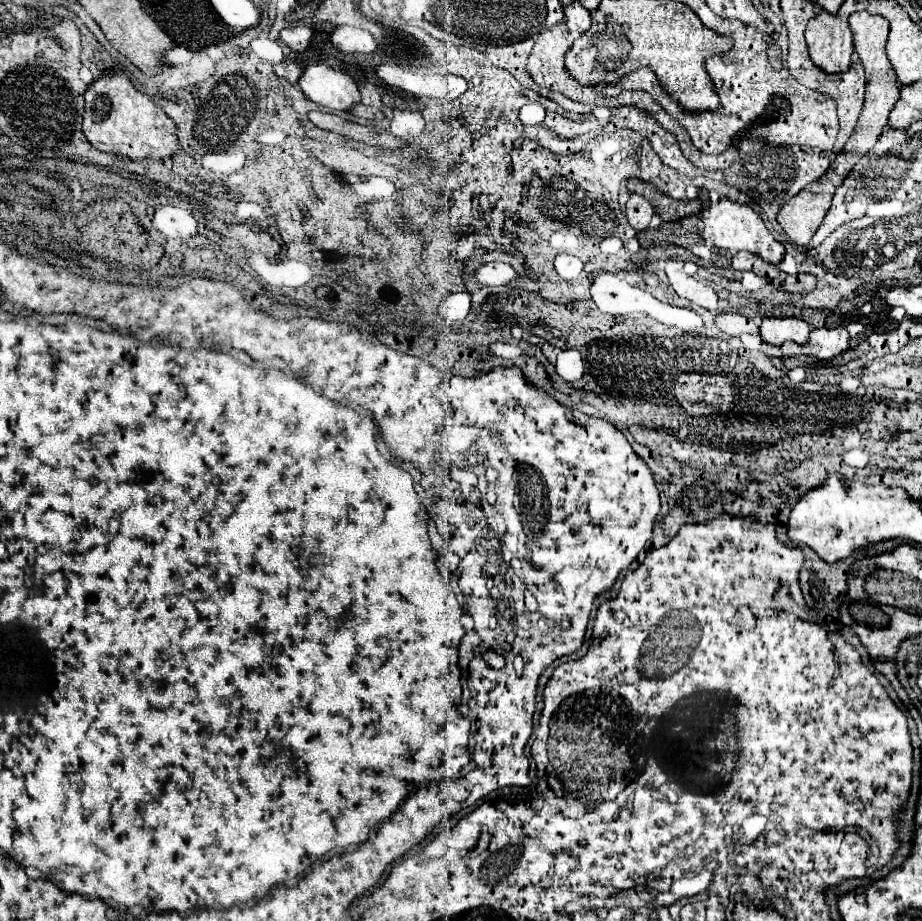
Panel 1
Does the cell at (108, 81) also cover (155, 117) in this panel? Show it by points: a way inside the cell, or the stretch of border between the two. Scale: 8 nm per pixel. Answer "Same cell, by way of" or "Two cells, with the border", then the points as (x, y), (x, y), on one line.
Same cell, by way of (128, 105)

